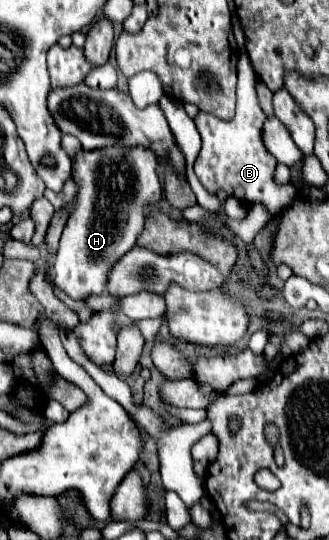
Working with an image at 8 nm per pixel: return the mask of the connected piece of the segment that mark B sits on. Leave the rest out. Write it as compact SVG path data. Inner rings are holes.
M243 52L239 56L237 64L237 114L233 120L219 120L215 116L209 116L207 112L199 112L195 116L195 126L201 134L203 146L199 150L199 156L195 160L195 174L203 188L217 196L217 192L225 192L229 198L235 198L243 204L259 204L269 210L271 216L279 216L283 208L291 206L295 202L299 190L289 184L277 184L275 174L275 158L267 152L261 140L261 128L265 122L265 112L259 104L259 96L255 90L257 74L253 70L253 64L249 56Z

